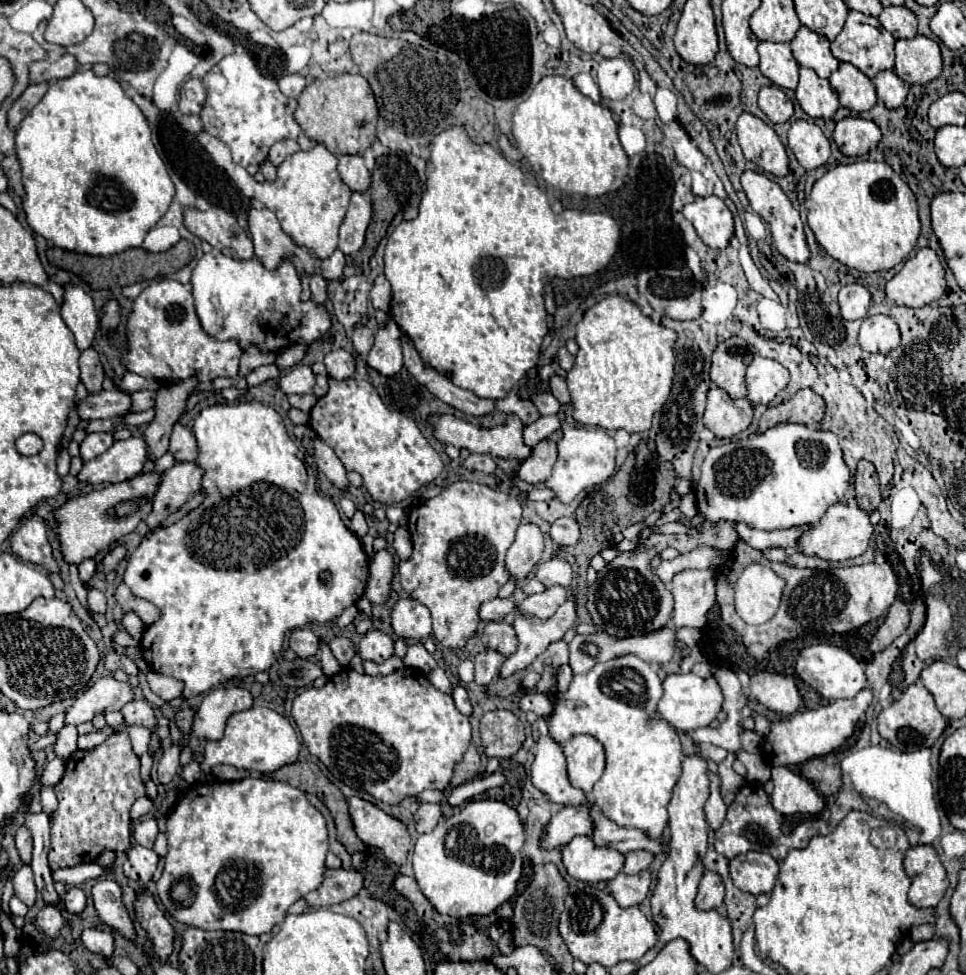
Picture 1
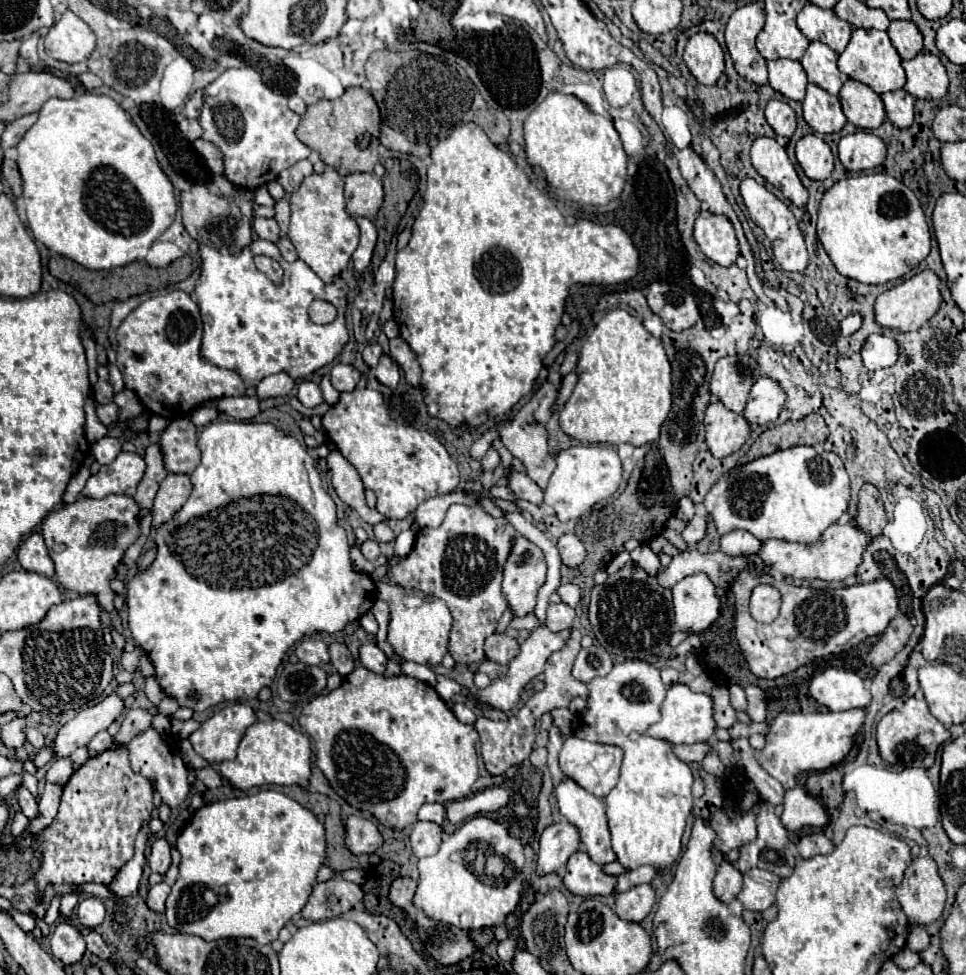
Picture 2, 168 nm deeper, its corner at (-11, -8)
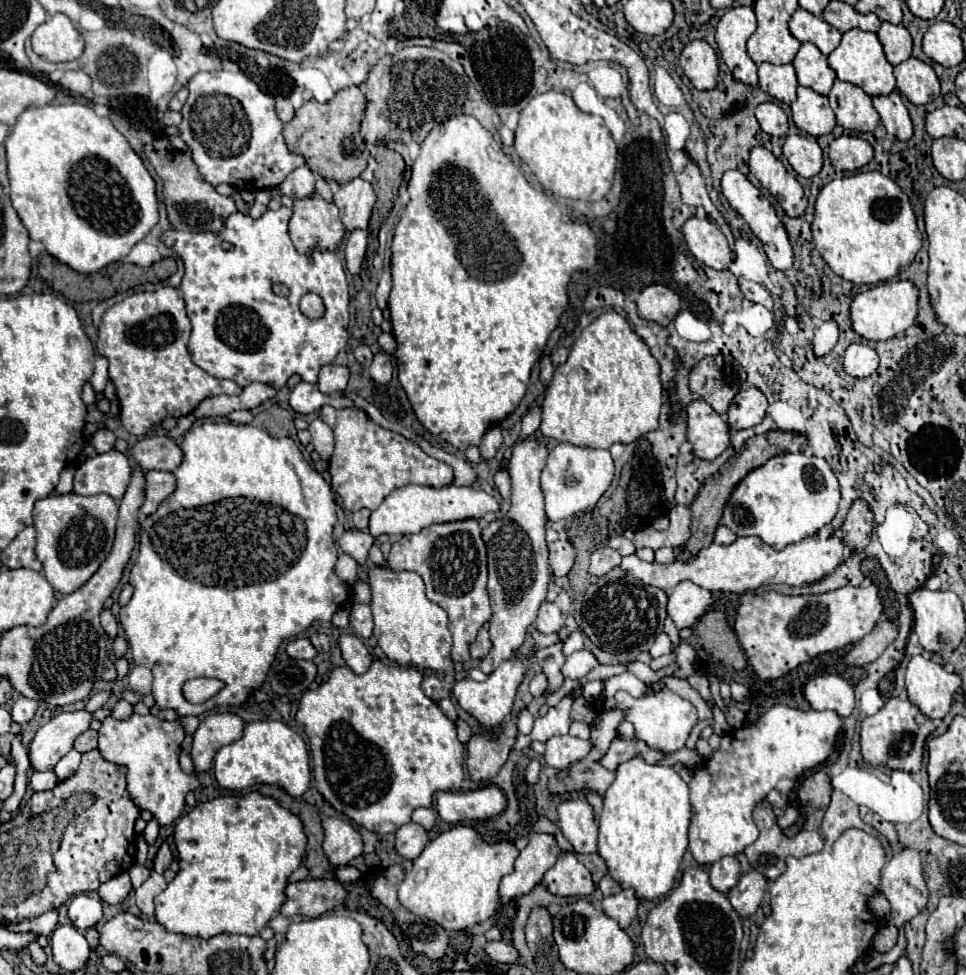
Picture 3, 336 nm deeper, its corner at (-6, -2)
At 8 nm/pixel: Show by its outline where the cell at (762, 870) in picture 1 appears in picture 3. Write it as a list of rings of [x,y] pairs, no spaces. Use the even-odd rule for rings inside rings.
[[[751,869],[749,873],[741,875],[739,883],[729,891],[729,901],[733,905],[733,909],[741,915],[741,917],[749,917],[757,911],[757,907],[763,901],[765,889],[767,889],[767,877],[755,869]]]

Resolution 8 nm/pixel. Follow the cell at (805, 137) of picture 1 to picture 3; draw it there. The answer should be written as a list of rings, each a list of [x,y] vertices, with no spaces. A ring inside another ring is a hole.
[[[789,135],[783,145],[783,155],[801,177],[815,177],[823,165],[823,151],[817,141],[805,135]]]

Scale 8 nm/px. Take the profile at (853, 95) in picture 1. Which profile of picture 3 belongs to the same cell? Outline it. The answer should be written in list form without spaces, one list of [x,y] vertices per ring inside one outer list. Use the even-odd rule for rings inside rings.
[[[835,81],[827,97],[841,127],[849,131],[873,131],[879,125],[879,113],[861,87],[847,81]]]

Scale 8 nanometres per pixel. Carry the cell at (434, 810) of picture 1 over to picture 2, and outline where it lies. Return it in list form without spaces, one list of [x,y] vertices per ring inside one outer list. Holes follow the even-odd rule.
[[[418,821],[410,833],[410,843],[418,859],[434,855],[442,843],[442,827],[438,827],[436,823]]]

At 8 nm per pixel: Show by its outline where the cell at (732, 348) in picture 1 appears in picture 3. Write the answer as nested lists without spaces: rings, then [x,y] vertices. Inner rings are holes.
[[[715,355],[699,361],[691,371],[689,385],[693,393],[705,399],[725,419],[733,397],[745,383],[745,377],[745,369],[733,357]]]

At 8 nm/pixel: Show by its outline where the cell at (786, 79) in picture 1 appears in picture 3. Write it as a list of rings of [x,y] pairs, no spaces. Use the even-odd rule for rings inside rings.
[[[761,63],[759,65],[759,85],[771,97],[775,97],[783,103],[793,103],[795,91],[797,91],[795,67],[791,63],[787,63],[787,65]]]

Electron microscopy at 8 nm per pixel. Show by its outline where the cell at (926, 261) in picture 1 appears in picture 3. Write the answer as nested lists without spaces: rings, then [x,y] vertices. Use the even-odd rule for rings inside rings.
[[[909,279],[885,281],[863,293],[859,293],[851,303],[851,321],[853,329],[863,335],[867,341],[883,341],[893,339],[897,333],[905,331],[913,325],[919,309],[919,289]]]

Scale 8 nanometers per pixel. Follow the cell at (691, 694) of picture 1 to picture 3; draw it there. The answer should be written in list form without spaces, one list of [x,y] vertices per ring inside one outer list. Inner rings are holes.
[[[661,689],[659,693],[639,697],[639,699],[633,699],[631,695],[619,691],[615,695],[615,699],[617,699],[617,709],[629,709],[627,719],[633,723],[637,739],[645,741],[647,745],[651,745],[655,749],[667,749],[667,753],[673,753],[681,747],[685,747],[685,741],[687,741],[691,729],[697,725],[695,705],[691,701],[675,695],[669,689]]]

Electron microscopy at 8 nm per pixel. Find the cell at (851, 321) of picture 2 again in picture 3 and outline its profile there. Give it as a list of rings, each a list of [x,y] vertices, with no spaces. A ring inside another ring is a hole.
[[[825,321],[821,327],[817,327],[815,337],[813,337],[813,351],[815,355],[829,353],[839,339],[839,325],[835,321]]]

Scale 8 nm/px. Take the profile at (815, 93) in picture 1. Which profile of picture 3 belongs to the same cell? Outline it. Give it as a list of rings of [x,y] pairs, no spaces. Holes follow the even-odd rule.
[[[809,87],[797,89],[797,99],[791,103],[791,111],[795,125],[813,137],[827,135],[837,125],[829,99]]]

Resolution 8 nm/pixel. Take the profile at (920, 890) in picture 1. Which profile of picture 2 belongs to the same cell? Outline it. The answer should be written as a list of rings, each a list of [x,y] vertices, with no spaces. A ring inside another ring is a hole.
[[[916,857],[894,891],[910,925],[928,925],[942,915],[946,889],[932,857]]]

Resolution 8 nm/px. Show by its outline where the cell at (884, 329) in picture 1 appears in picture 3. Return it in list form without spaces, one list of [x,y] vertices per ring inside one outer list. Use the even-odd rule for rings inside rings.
[[[851,343],[845,351],[845,369],[853,377],[867,377],[879,367],[877,351],[869,343]]]

